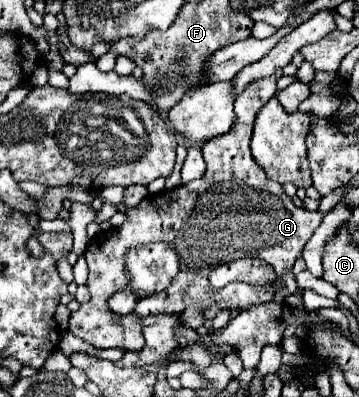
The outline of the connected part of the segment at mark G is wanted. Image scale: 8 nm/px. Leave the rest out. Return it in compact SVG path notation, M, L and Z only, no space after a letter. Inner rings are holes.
M282 68L268 78L262 78L254 84L248 84L244 92L236 98L236 126L226 134L214 140L206 140L202 144L202 152L206 158L206 172L202 178L182 184L172 190L164 190L160 194L148 194L136 208L130 208L128 220L118 226L94 236L90 246L84 252L88 262L88 288L92 298L86 304L80 304L76 312L70 314L68 330L90 342L96 348L126 348L140 350L144 346L144 338L140 332L138 316L150 316L160 312L182 312L186 306L212 306L220 304L220 308L248 308L250 304L270 302L276 292L282 290L280 278L288 272L296 258L302 254L304 244L312 236L312 232L322 222L322 212L308 212L294 206L292 198L284 192L282 184L270 180L250 152L252 126L258 110L276 94L276 82L282 76ZM220 184L244 184L248 188L216 188ZM150 242L166 242L172 246L180 260L180 272L172 278L170 286L162 292L142 298L134 316L118 318L106 306L108 298L126 288L130 282L130 272L126 268L126 252L138 244ZM240 258L262 258L266 260L274 272L276 282L268 286L250 286L250 284L228 284L220 290L212 288L208 282L208 274L224 262L240 260Z

